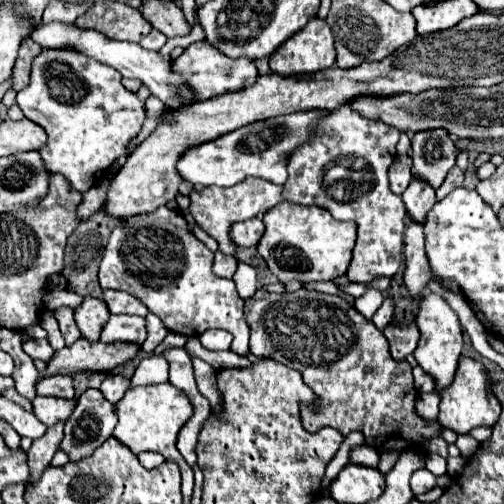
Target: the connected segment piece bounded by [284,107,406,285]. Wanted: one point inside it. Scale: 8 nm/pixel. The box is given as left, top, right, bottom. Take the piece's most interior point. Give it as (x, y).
(360, 192)

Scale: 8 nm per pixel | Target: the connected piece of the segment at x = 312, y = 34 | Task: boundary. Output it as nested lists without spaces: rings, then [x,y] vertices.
[[[314,17],[308,21],[304,29],[288,37],[272,55],[270,55],[270,69],[280,75],[300,75],[300,73],[312,73],[328,69],[336,63],[336,51],[334,51],[334,37],[326,21]]]

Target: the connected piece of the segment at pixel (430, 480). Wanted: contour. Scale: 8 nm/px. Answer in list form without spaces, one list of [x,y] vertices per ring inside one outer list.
[[[426,467],[418,469],[412,473],[412,479],[410,479],[410,489],[414,495],[420,495],[420,493],[426,493],[430,489],[436,487],[436,475],[432,475]]]

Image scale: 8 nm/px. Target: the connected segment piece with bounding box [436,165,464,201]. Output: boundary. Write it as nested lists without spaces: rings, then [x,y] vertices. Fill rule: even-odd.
[[[452,167],[450,171],[448,171],[448,175],[446,175],[446,179],[444,179],[444,183],[436,189],[436,199],[440,201],[440,199],[444,199],[444,195],[448,195],[452,189],[456,189],[456,187],[460,187],[462,185],[462,181],[464,181],[464,173],[462,173],[462,169],[460,167]]]

